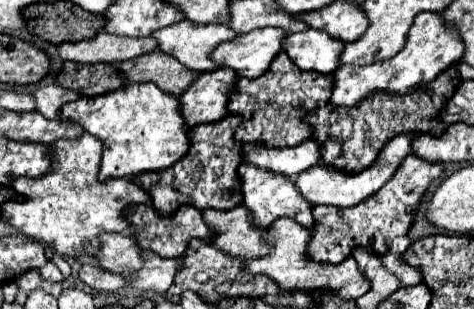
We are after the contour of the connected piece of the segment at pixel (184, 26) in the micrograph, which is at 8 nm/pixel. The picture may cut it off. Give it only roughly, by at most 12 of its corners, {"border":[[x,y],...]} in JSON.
{"border":[[188,19],[152,33],[160,51],[194,71],[220,65],[210,53],[236,33]]}

